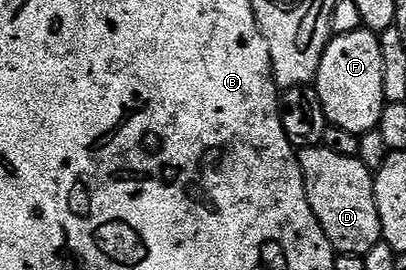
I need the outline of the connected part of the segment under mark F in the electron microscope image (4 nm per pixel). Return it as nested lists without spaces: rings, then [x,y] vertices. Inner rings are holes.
[[[360,28],[348,34],[336,33],[327,43],[313,85],[321,96],[321,104],[332,127],[360,136],[378,127],[383,109],[388,103],[379,39],[380,35],[376,31]]]

